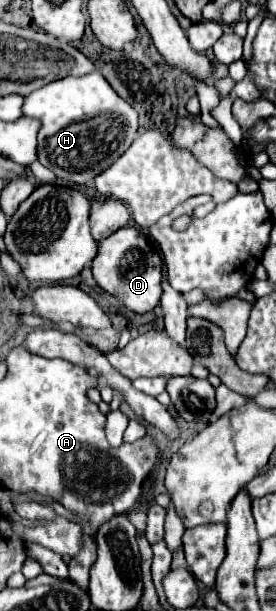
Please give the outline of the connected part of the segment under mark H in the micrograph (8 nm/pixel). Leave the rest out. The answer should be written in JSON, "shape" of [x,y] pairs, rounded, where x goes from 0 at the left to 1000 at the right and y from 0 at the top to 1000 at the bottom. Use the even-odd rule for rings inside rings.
{"shape":[[[344,115],[315,124],[199,131],[91,160],[83,187],[156,200],[141,213],[141,265],[250,301],[322,301],[417,265],[489,229],[504,190]]]}

